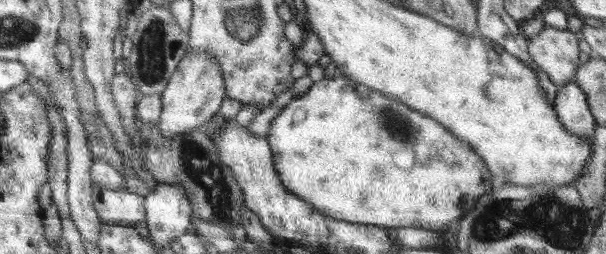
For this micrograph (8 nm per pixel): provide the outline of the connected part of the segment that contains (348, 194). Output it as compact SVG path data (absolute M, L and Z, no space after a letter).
M338 74L332 78L323 78L315 81L307 93L293 97L291 102L279 112L279 116L273 120L267 139L274 152L275 170L279 172L279 179L283 182L283 187L297 197L305 199L315 206L319 213L329 215L331 218L341 219L345 223L352 222L362 225L377 225L380 227L419 227L432 231L445 228L453 224L473 210L477 198L493 190L496 181L492 172L483 160L482 155L476 152L469 141L457 138L445 126L442 126L437 119L429 118L426 114L413 110L406 103L399 102L398 99L391 98L390 95L383 94L378 90L365 86L363 83L355 82L345 75Z

